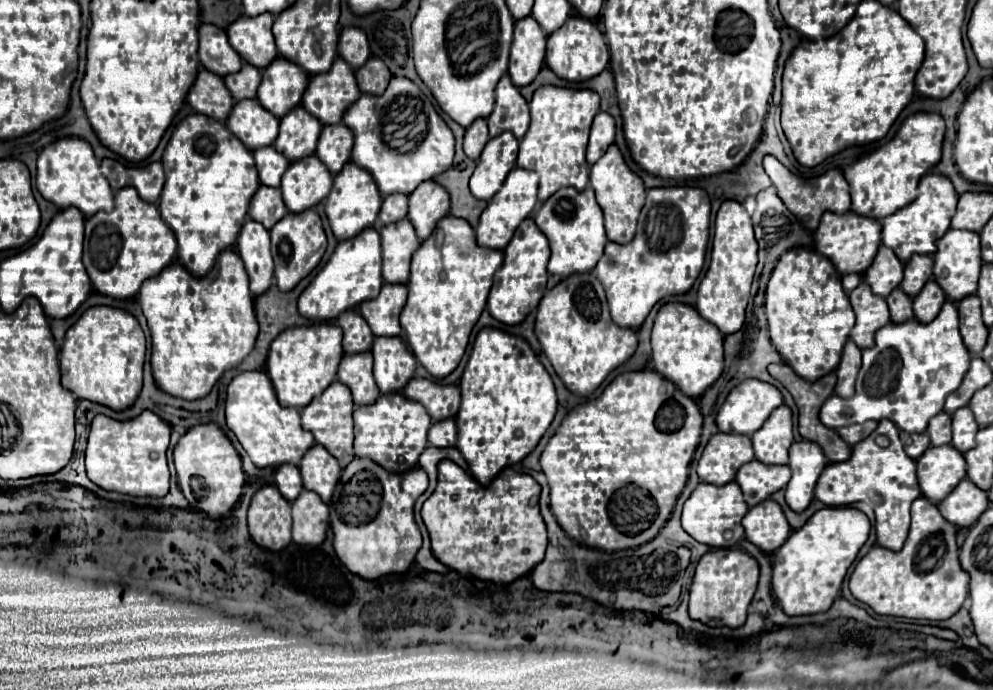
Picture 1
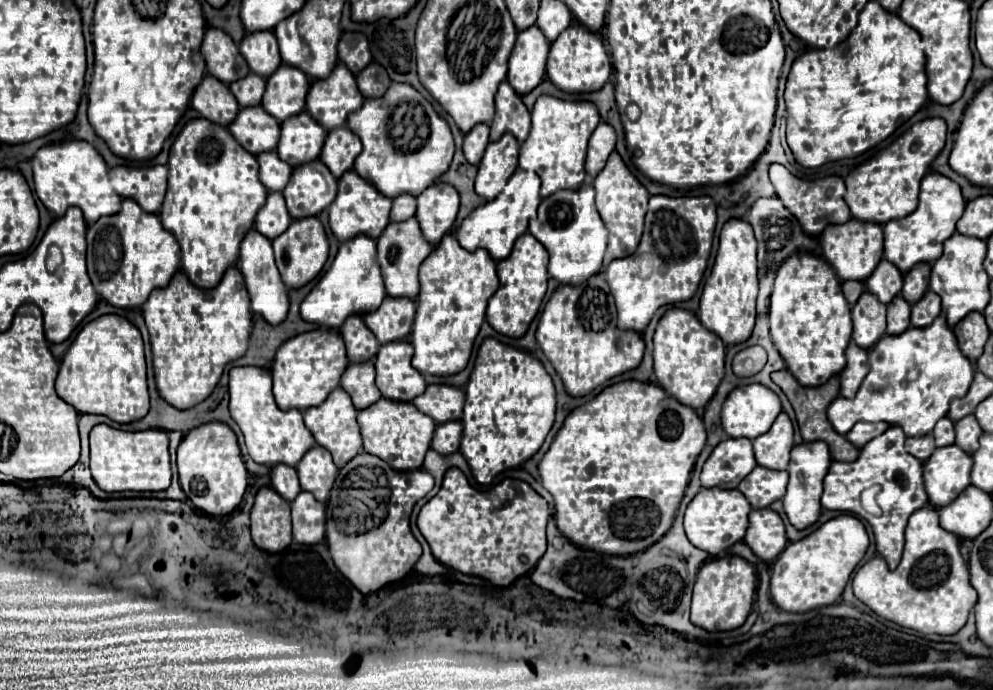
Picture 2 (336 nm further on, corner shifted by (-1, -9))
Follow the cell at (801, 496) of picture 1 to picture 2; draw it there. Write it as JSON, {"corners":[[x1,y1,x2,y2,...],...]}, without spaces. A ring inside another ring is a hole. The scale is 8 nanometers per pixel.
{"corners":[[817,440,817,442,805,442,793,448,791,452,791,462,789,462,789,484,787,484,787,494,783,496,783,506,785,506,785,514,789,518,789,522,797,528,803,530,811,524,817,522,819,514,821,514,821,492,823,492,823,478,827,474,831,466,831,456,829,456,829,448,825,442]]}

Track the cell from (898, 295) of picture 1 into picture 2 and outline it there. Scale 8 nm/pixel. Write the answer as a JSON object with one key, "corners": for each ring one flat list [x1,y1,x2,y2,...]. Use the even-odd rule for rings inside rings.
{"corners":[[895,296,887,304,887,334,905,332,911,326,909,316,911,316,911,306,901,296]]}

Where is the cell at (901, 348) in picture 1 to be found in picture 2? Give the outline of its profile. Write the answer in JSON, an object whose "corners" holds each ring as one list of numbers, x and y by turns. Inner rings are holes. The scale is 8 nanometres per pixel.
{"corners":[[945,314,929,328,907,328,903,334,885,334,869,352,869,374,853,400,835,398,827,418,839,434,847,434,857,422,887,422,901,426,907,436,925,436,937,420,947,416,953,398,963,398,973,382,973,366,957,346]]}

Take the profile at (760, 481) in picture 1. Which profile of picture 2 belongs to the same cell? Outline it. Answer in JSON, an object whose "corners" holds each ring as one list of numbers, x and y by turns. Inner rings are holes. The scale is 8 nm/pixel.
{"corners":[[757,466,749,476,745,476,745,480,741,480,739,490,753,508,767,508,769,504,785,496,787,480,789,480,787,472]]}

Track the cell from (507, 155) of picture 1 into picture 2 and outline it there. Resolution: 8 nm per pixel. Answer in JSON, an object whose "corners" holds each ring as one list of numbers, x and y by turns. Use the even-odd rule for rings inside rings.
{"corners":[[505,134,501,140,487,146,475,178,475,192,481,198,493,200,503,190,503,186,517,168,517,154,519,142,513,134]]}

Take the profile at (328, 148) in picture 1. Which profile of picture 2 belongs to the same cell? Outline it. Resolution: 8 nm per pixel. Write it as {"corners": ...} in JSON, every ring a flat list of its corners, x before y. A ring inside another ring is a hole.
{"corners":[[341,126,327,134,325,146,321,150,321,162,333,172,335,178,341,178,343,172,353,168,359,152,361,140,347,126]]}

